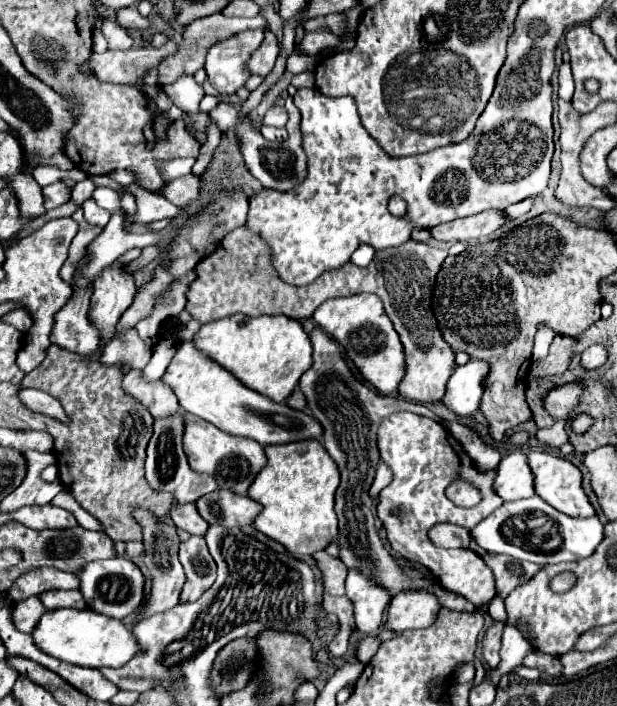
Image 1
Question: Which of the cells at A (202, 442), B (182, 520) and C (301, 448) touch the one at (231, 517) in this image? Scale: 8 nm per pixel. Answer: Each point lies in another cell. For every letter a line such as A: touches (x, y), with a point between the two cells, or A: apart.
A: touches (232, 491)
B: touches (200, 514)
C: touches (257, 502)

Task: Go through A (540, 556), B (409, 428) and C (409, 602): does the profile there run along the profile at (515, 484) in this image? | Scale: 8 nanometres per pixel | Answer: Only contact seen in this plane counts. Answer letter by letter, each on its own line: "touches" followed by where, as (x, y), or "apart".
A: touches (518, 499)
B: touches (495, 490)
C: apart

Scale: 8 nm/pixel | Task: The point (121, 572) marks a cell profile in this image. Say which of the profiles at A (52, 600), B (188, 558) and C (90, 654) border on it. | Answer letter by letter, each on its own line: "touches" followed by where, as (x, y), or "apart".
A: touches (83, 598)
B: apart
C: touches (103, 614)

